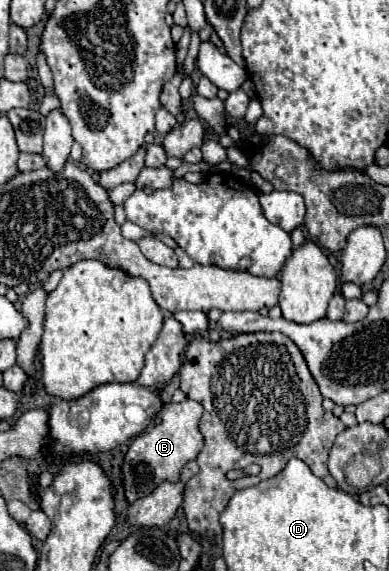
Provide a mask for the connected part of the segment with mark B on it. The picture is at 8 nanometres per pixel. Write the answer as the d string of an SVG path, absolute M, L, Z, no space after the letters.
M184 400L180 404L170 402L162 408L162 422L132 440L122 464L124 490L130 504L142 496L148 496L160 482L176 480L180 468L196 458L202 448L202 436L198 430L200 416L202 406L194 400Z

